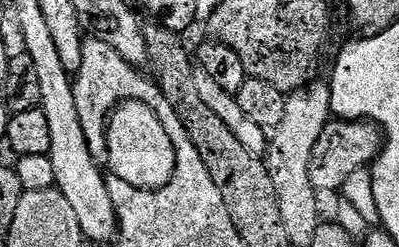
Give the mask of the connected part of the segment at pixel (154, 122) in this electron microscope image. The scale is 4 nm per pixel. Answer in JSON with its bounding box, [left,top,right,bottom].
[106,101,176,190]

